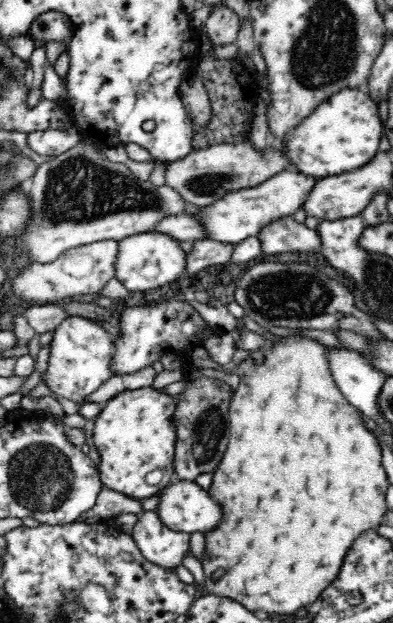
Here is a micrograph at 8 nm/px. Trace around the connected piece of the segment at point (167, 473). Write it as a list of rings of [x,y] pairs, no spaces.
[[[152,386],[119,392],[107,401],[104,408],[95,418],[93,441],[100,458],[98,466],[103,487],[108,490],[122,492],[125,496],[135,500],[145,500],[160,490],[166,489],[175,479],[174,446],[176,446],[176,432],[174,428],[174,414],[176,414],[175,398]]]

